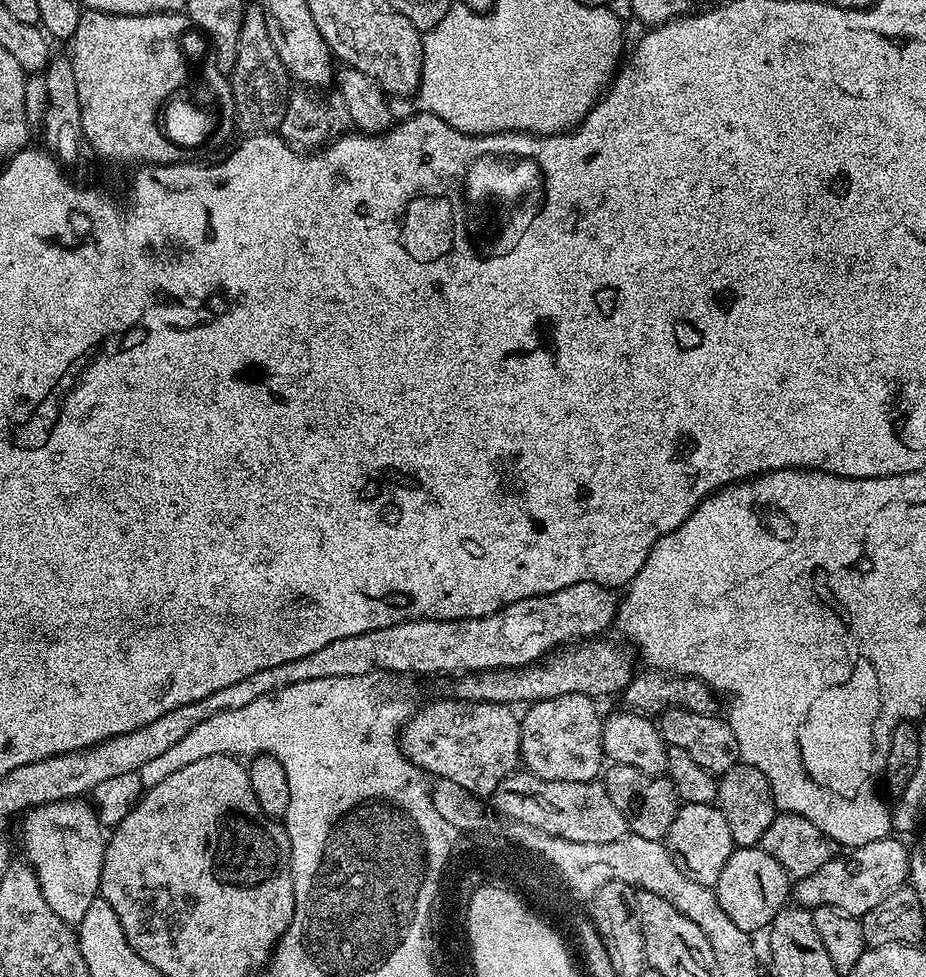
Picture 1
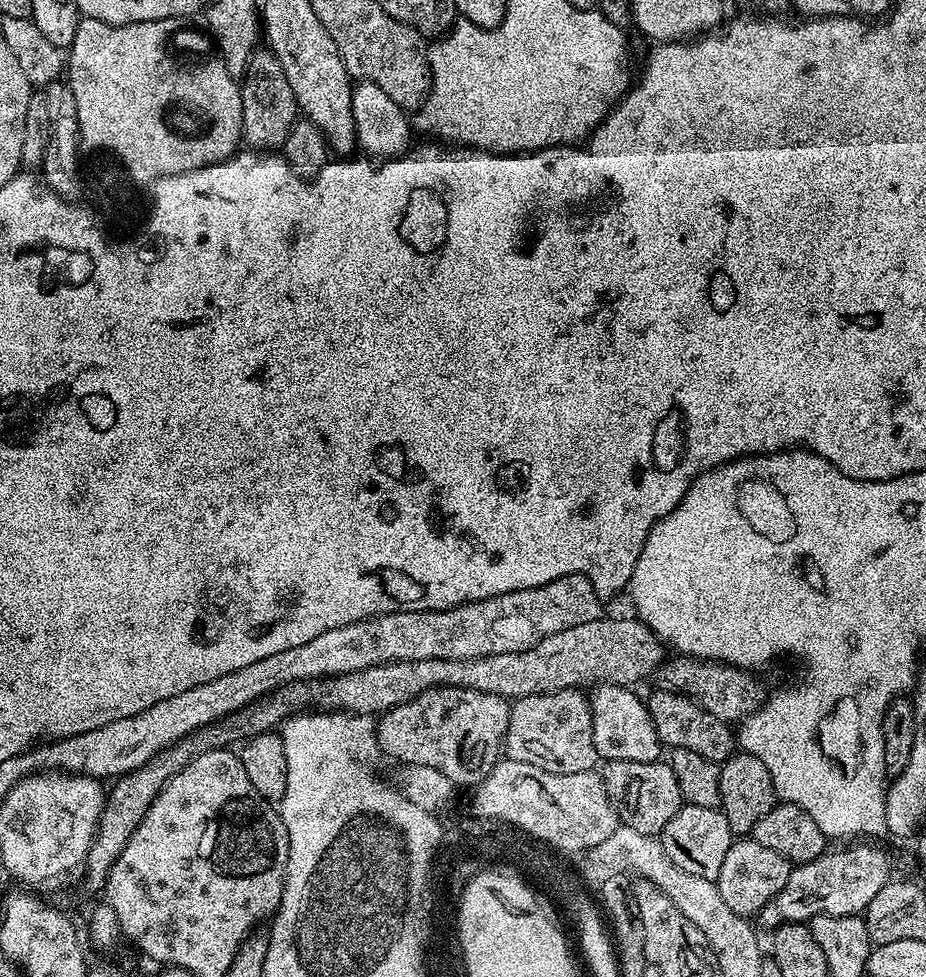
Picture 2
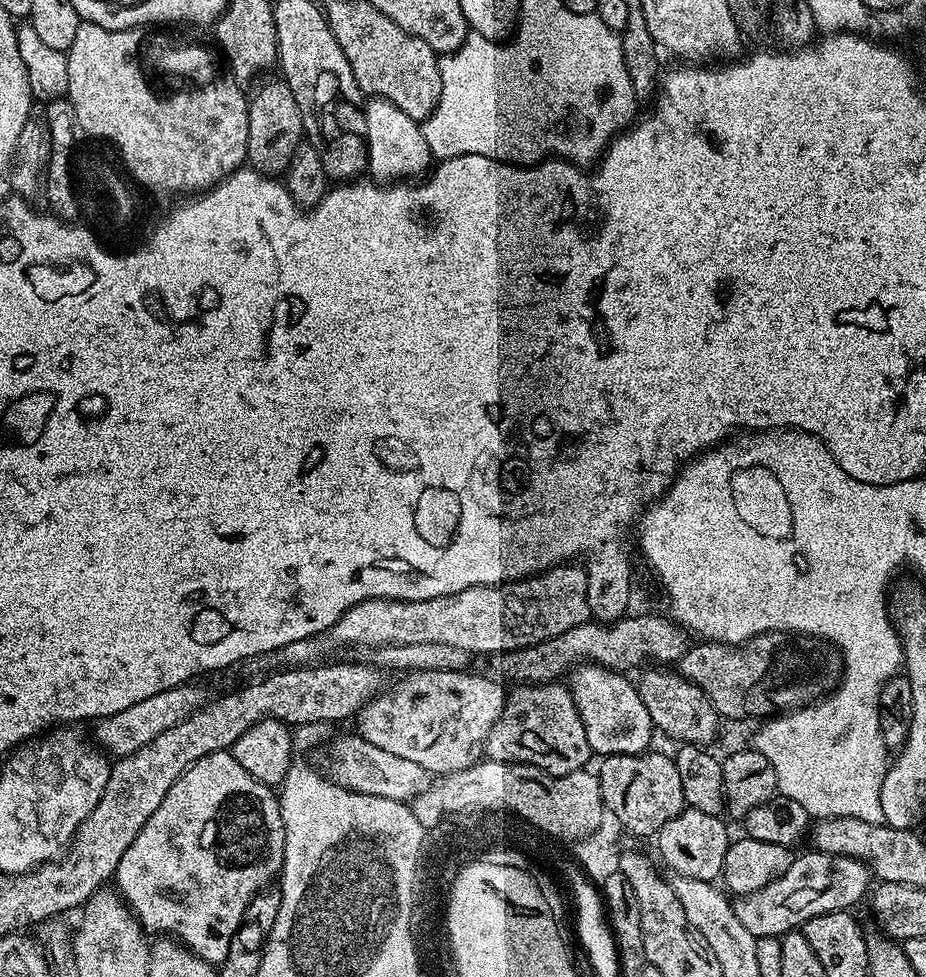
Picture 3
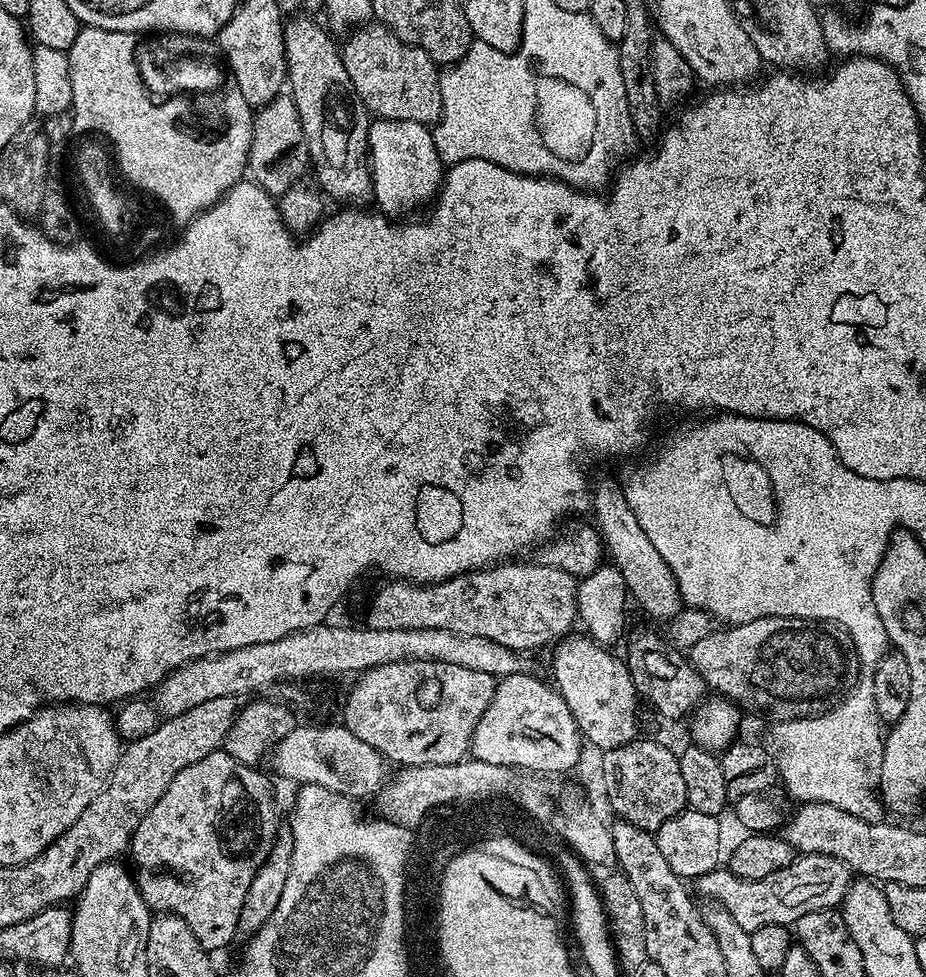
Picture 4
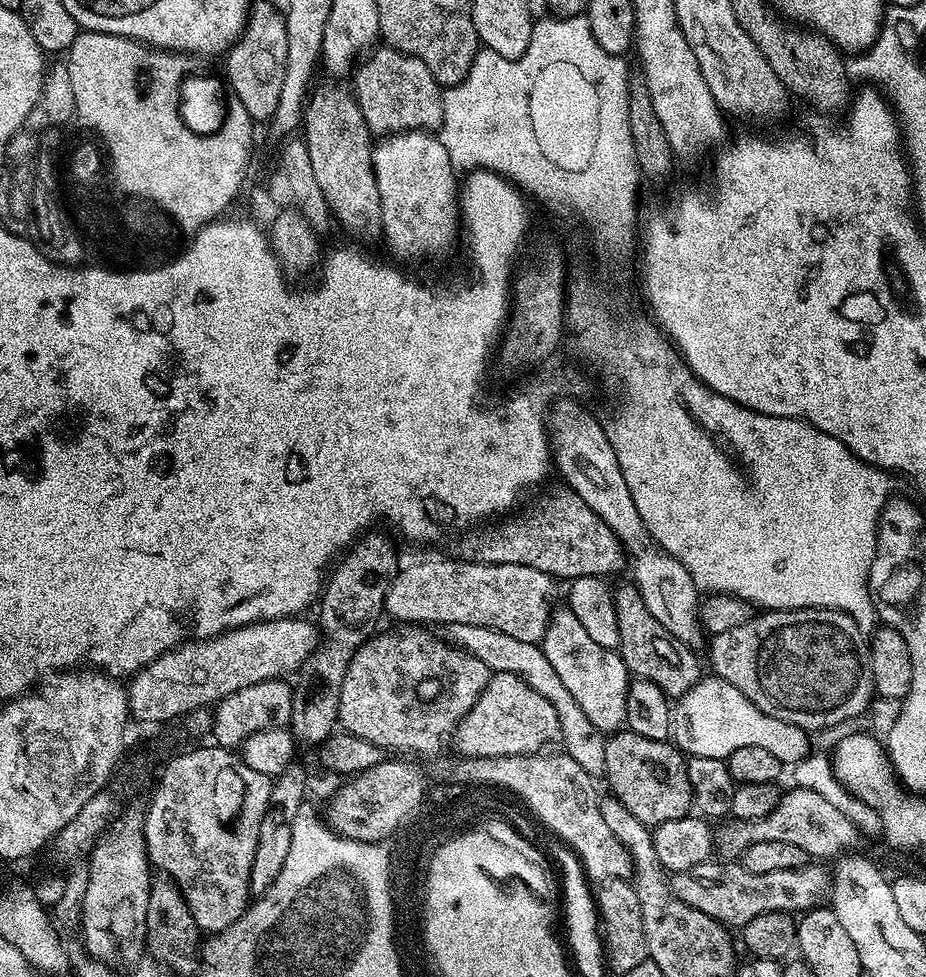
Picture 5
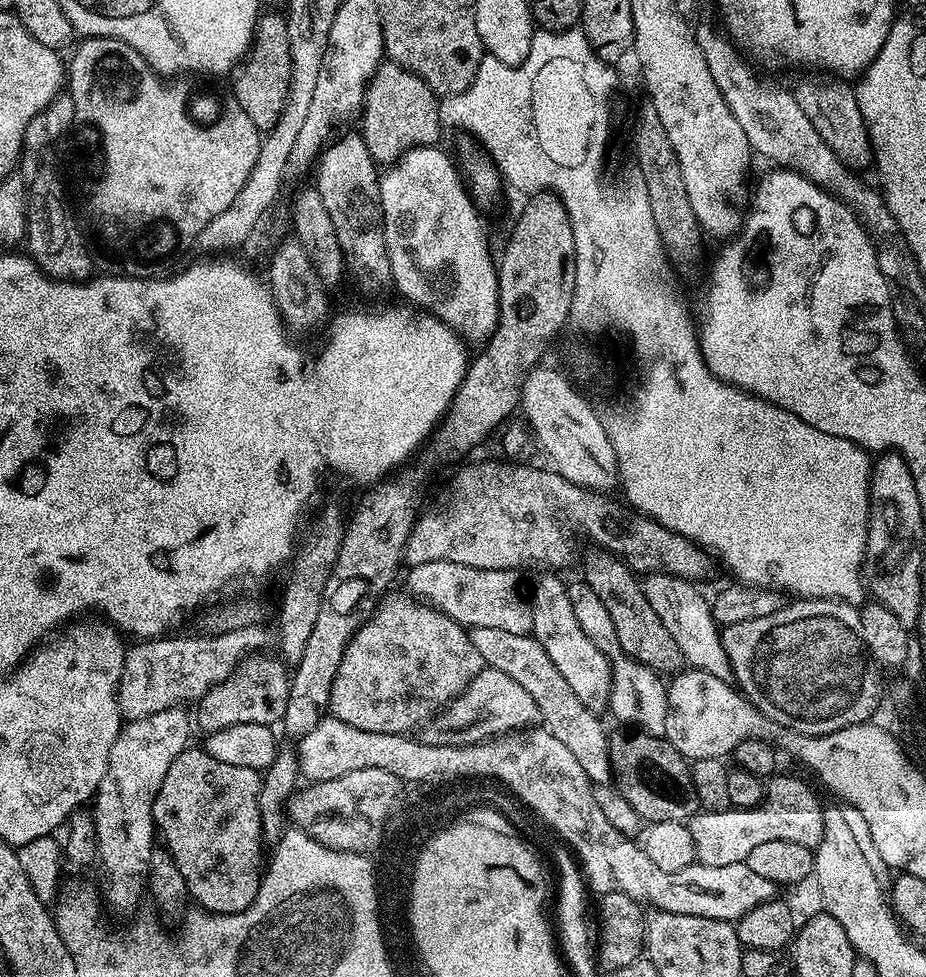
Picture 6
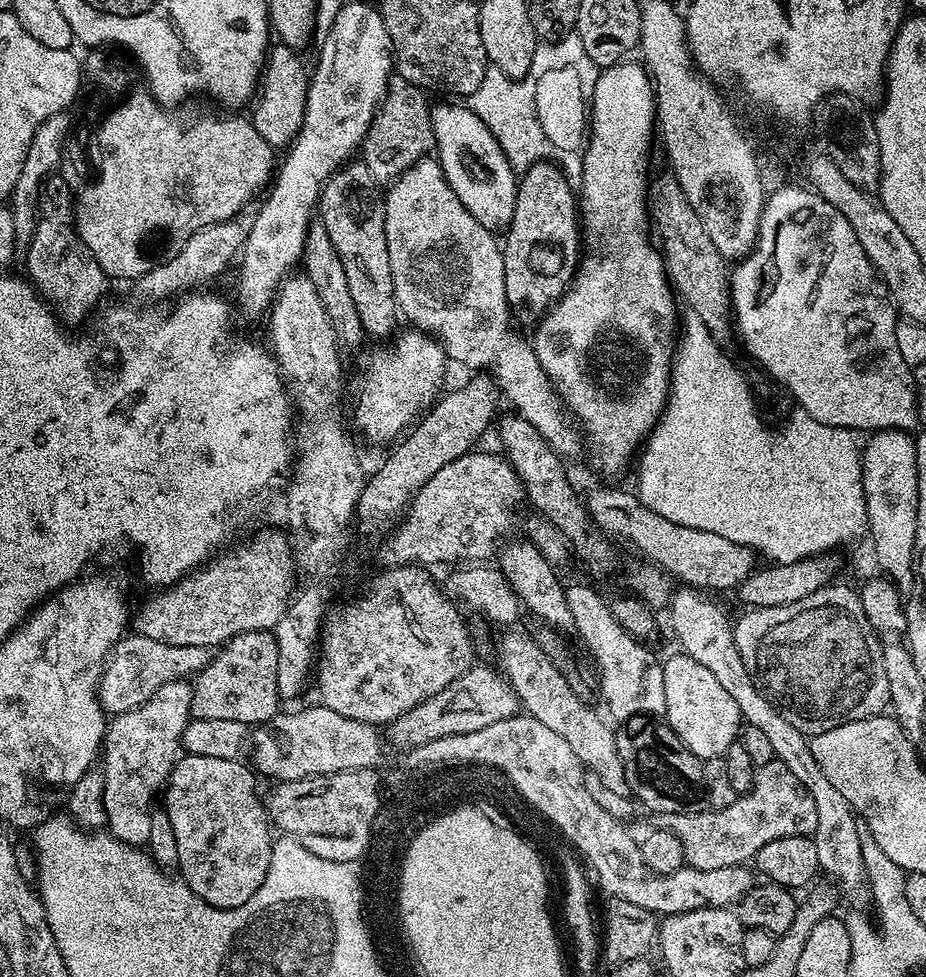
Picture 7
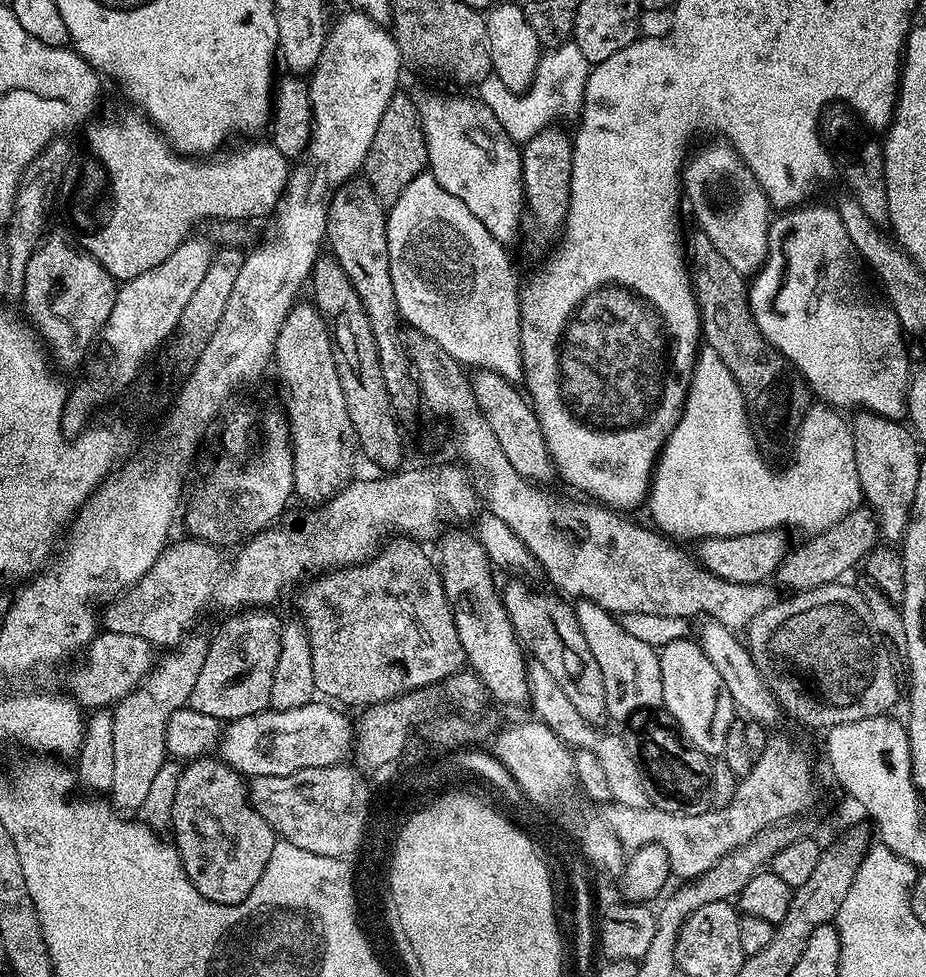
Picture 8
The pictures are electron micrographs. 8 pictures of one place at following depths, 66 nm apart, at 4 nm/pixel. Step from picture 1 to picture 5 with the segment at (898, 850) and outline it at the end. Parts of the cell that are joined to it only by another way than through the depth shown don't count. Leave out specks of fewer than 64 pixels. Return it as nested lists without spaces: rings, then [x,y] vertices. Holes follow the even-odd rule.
[[[740,862],[712,863],[690,866],[690,870],[675,873],[671,877],[670,887],[679,900],[686,902],[686,906],[694,906],[694,910],[710,914],[710,918],[732,930],[743,929],[744,924],[750,922],[750,918],[758,918],[758,914],[800,914],[817,907],[823,901],[820,899],[829,895],[832,886],[831,871],[827,867],[824,869],[820,862],[809,862],[801,868],[790,870],[770,870],[770,874],[754,874]]]

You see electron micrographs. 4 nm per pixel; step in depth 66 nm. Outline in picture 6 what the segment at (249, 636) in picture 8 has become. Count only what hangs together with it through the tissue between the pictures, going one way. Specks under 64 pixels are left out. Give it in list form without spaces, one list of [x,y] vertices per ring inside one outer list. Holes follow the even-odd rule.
[[[249,654],[221,684],[211,688],[199,700],[197,708],[200,709],[194,712],[194,716],[198,724],[200,719],[205,733],[217,732],[239,724],[276,726],[283,721],[288,701],[290,672],[275,655],[264,655],[268,654]]]

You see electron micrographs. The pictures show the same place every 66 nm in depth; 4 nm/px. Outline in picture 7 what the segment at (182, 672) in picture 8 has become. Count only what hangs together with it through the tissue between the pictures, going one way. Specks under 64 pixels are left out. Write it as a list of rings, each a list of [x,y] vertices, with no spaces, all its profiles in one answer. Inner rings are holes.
[[[191,683],[163,684],[142,706],[115,717],[104,733],[102,771],[108,819],[106,828],[123,844],[147,845],[150,838],[150,812],[167,785],[172,768],[182,755],[184,731],[192,719],[191,697]]]

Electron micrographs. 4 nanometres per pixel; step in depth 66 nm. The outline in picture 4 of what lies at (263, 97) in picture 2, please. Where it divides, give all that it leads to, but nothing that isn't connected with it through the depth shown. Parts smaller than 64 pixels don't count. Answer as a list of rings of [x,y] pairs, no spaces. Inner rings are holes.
[[[281,94],[253,115],[250,154],[247,175],[251,183],[266,190],[272,197],[279,198],[290,190],[290,186],[305,179],[304,171],[310,168],[308,142],[301,126],[301,118],[291,95]]]

